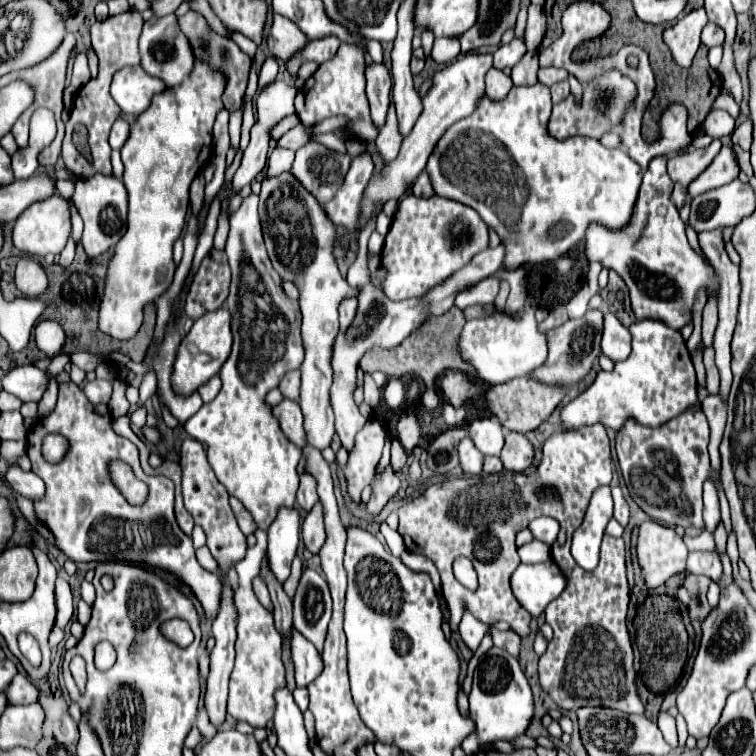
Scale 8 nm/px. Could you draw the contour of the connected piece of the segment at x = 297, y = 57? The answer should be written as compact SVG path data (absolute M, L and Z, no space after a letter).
M326 36L326 38L320 38L320 40L310 40L304 48L300 48L298 52L294 52L288 62L286 62L286 68L288 72L296 78L298 76L298 70L304 62L326 62L330 60L336 50L340 46L340 40L336 36Z

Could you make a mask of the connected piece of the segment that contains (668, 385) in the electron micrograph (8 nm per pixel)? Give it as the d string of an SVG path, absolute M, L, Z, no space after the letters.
M654 318L636 320L630 326L630 334L632 354L616 362L612 372L600 370L594 384L562 408L566 430L600 422L618 432L628 420L636 420L646 428L658 428L690 408L700 408L696 372L682 334Z

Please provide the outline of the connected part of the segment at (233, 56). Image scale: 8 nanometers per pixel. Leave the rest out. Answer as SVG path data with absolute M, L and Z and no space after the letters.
M192 10L192 12L184 14L184 16L180 16L180 18L178 18L178 24L180 24L182 32L188 36L194 54L196 54L200 60L204 60L204 64L208 64L214 72L220 72L220 74L224 76L226 86L224 86L224 92L222 92L222 102L224 102L226 110L232 112L232 110L240 108L242 96L244 96L244 90L246 90L246 82L248 82L248 70L250 70L250 64L252 64L250 56L244 54L244 52L236 46L236 42L230 40L228 36L220 36L218 32L214 32L214 30L208 26L206 18L204 18L200 12L194 12L194 10Z

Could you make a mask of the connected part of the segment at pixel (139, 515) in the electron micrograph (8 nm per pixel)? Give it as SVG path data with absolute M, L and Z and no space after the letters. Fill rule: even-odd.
M74 382L60 384L58 404L56 404L54 412L50 416L42 418L34 426L34 430L28 434L28 446L30 446L28 448L28 458L32 460L32 472L38 474L46 482L44 500L34 504L36 516L52 530L52 534L56 536L58 548L66 556L70 556L74 562L88 562L88 558L86 560L76 560L76 550L96 550L96 562L126 562L126 564L134 564L134 566L140 566L140 568L148 568L148 564L150 564L156 570L172 574L182 584L190 586L190 590L194 592L194 596L202 604L202 608L206 612L206 618L212 622L216 618L218 610L220 610L222 584L220 584L216 574L204 570L198 564L198 560L194 556L192 540L184 532L180 532L180 528L176 524L176 518L174 518L174 484L172 484L172 480L168 480L166 476L148 476L148 474L144 474L144 470L140 466L140 460L138 460L138 448L128 438L122 438L122 436L114 434L110 424L112 424L112 418L110 418L110 412L108 412L106 406L98 406L98 408L92 406L86 400L84 392ZM50 432L58 432L58 434L62 434L62 436L66 436L70 440L70 452L60 464L48 464L48 462L44 462L44 458L40 454L42 438L46 434L50 434ZM110 460L128 462L134 468L136 476L142 478L148 484L150 494L148 494L148 500L142 506L130 506L124 500L124 496L116 490L116 486L112 484L112 480L108 476L108 470L106 470L106 464ZM154 532L170 532L170 534L160 538Z

